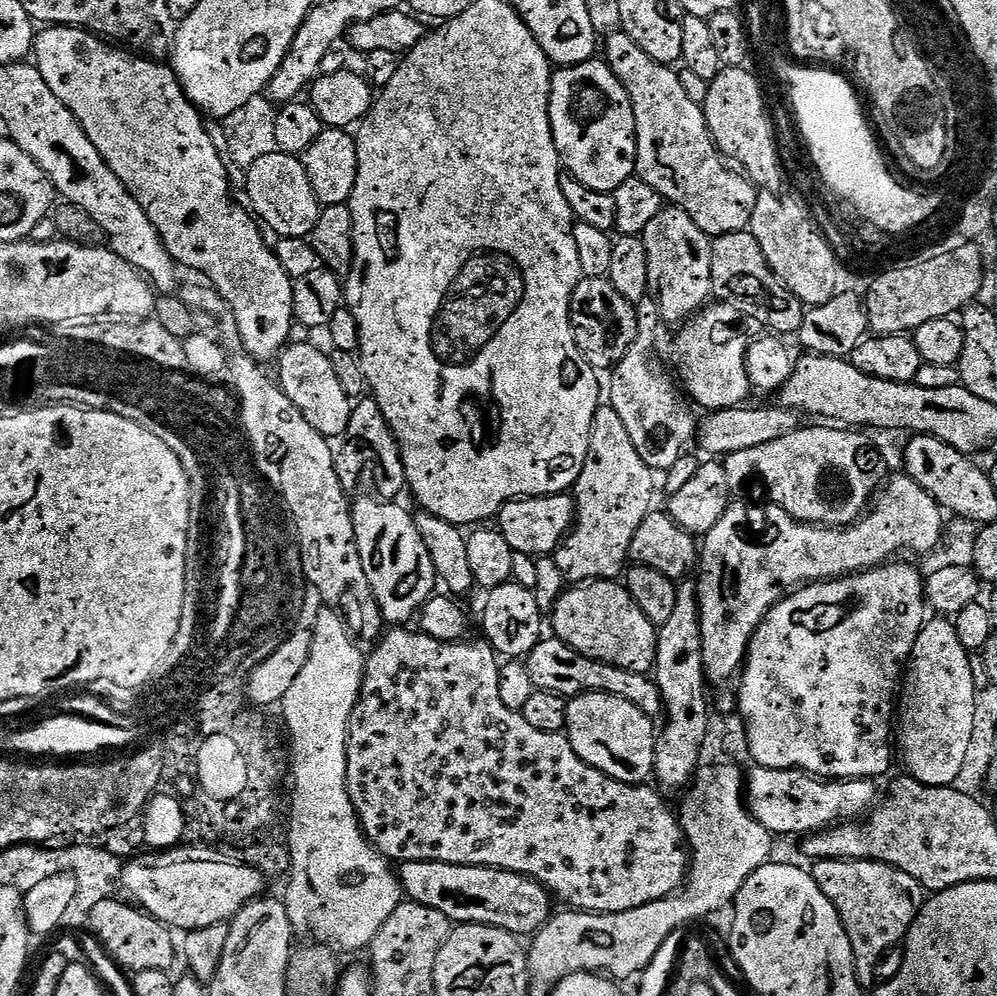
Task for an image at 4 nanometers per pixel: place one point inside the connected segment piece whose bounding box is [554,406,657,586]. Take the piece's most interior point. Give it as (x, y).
(613, 495)

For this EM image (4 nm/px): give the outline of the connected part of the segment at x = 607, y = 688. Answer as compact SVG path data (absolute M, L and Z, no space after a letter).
M559 638L541 639L538 646L526 658L530 678L541 692L553 692L565 698L579 696L586 692L607 692L609 696L621 696L629 700L647 716L656 718L661 715L662 701L659 686L651 675L616 668L601 660L591 660L586 654L574 650L565 640Z

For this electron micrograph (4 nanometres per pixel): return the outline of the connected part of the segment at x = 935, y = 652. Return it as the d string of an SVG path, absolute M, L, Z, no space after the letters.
M932 618L924 625L924 629L918 634L918 638L914 642L914 650L912 655L908 657L906 671L902 677L902 691L898 696L898 744L904 747L904 760L908 763L907 771L912 779L929 784L930 786L952 786L955 778L958 776L959 770L962 768L966 760L966 752L970 747L971 731L974 730L974 712L975 700L978 691L978 685L974 682L972 671L970 670L970 653L962 646L962 642L958 642L958 630L955 623L948 618Z

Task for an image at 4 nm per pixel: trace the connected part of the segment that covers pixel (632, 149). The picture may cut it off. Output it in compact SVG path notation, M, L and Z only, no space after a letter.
M593 58L553 71L548 103L552 137L563 167L586 186L615 192L636 170L636 123L628 92L603 59Z

